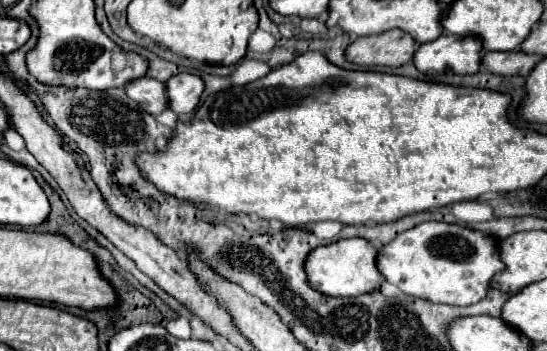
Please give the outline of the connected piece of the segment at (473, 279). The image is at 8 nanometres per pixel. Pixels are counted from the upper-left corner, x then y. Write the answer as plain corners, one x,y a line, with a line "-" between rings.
424,222
402,232
382,246
378,268
382,276
404,294
454,306
470,306
484,300
490,290
490,280
504,270
496,238
446,222

